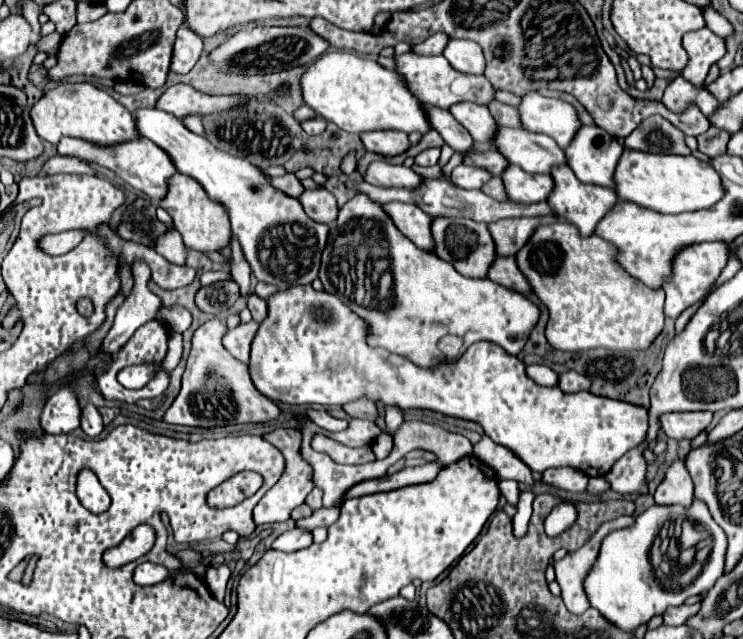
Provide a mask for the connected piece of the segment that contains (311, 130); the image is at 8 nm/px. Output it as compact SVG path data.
M316 116L312 120L306 120L306 122L300 122L302 130L308 134L308 136L316 136L316 134L322 134L324 128L326 128L326 120L322 116Z

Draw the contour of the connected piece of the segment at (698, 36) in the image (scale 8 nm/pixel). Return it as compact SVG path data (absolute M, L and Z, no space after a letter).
M702 28L684 36L684 48L690 60L682 74L686 80L692 80L694 85L702 87L712 64L716 64L726 54L726 42L708 28Z

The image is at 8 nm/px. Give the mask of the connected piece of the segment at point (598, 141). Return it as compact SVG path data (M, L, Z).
M582 126L570 148L564 150L578 180L614 188L614 170L624 148L598 126Z

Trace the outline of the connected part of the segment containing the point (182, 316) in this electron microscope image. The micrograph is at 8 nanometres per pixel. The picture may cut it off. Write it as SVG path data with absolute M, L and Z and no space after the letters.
M162 307L156 320L166 322L172 332L183 333L192 323L192 316L190 312L184 307Z

